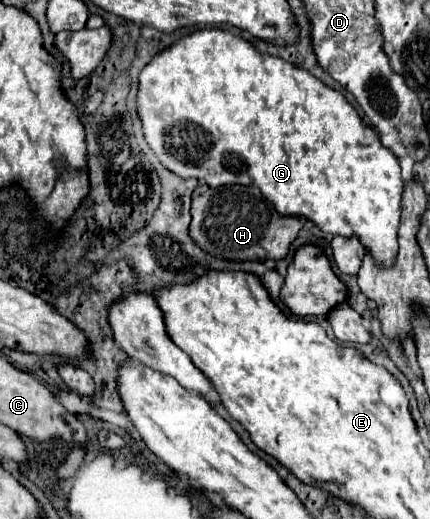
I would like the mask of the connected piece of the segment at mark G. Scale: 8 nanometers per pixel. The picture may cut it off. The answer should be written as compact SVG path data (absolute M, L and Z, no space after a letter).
M211 27L211 29L197 29L181 39L177 39L173 45L165 47L153 59L141 69L139 73L139 89L137 89L137 113L143 125L143 135L151 151L159 157L163 167L167 167L171 173L179 175L181 179L195 177L199 183L205 183L209 187L221 187L221 185L255 185L273 205L279 213L287 217L307 217L313 221L321 231L333 233L333 235L343 235L351 237L353 233L359 237L359 241L365 245L367 251L381 263L381 265L391 265L395 261L397 253L397 229L399 229L399 215L401 215L401 193L403 193L403 179L401 179L401 169L397 157L383 147L379 141L379 135L367 127L359 113L351 107L351 103L345 101L345 97L323 85L317 77L307 73L301 67L295 67L289 61L283 61L273 55L261 55L245 37L233 35L227 29Z

